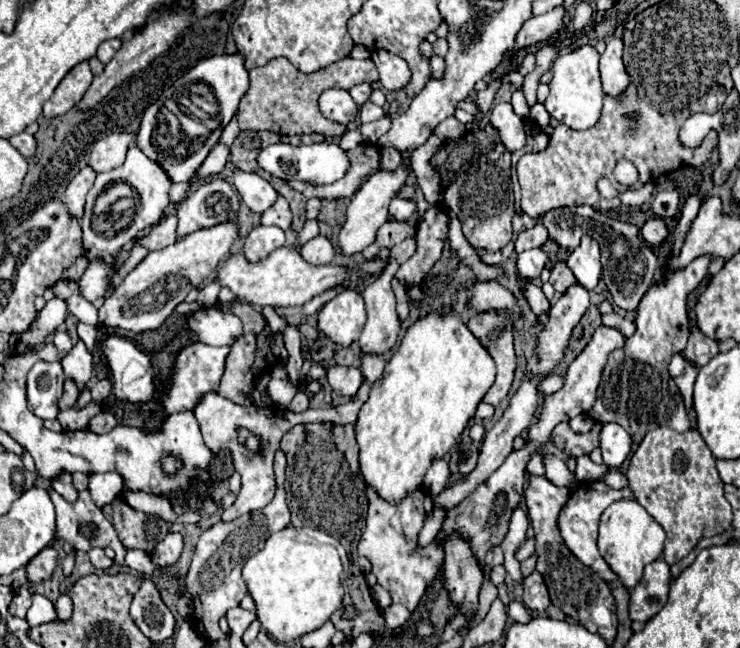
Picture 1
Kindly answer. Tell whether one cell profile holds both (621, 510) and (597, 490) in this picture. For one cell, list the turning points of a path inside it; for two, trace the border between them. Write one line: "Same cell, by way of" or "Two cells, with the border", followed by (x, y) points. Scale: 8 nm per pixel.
Two cells, with the border (619, 583), (618, 575), (612, 571), (610, 565), (600, 555), (600, 550), (597, 546), (599, 522), (602, 513), (612, 503), (622, 499), (635, 499)

